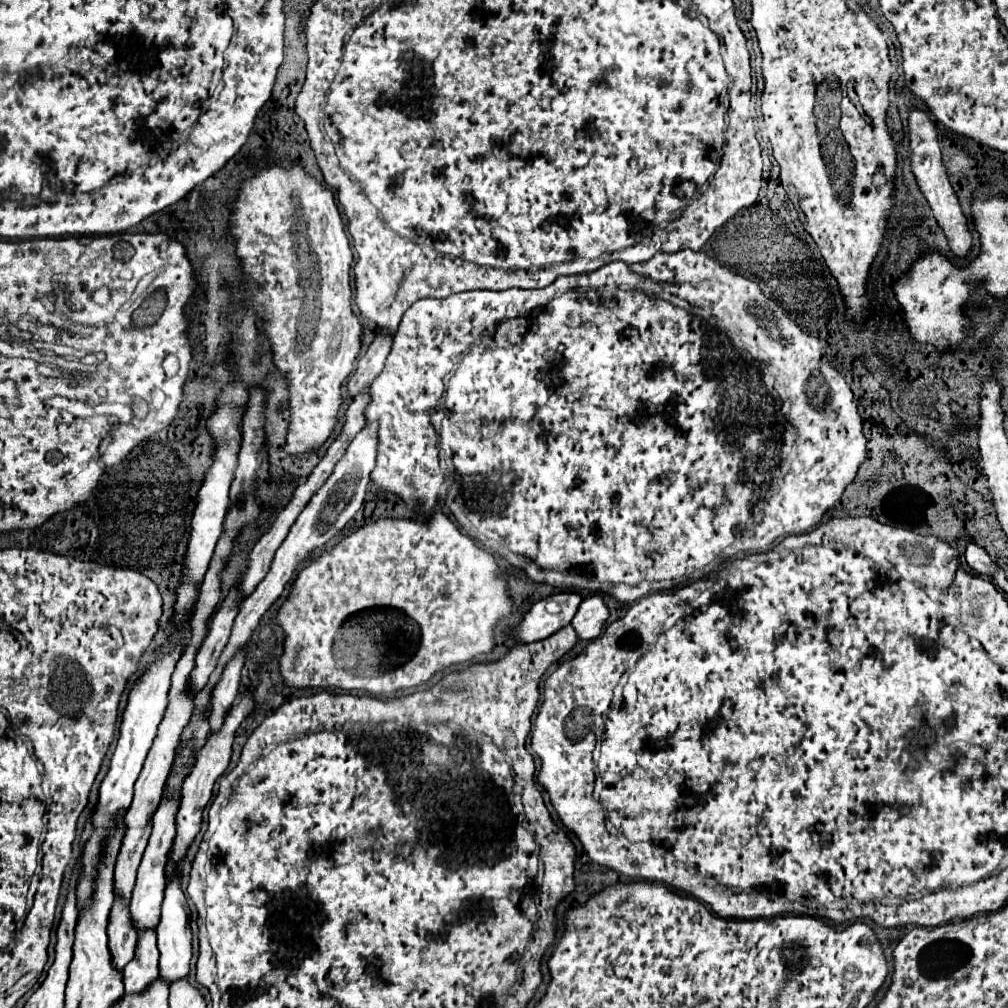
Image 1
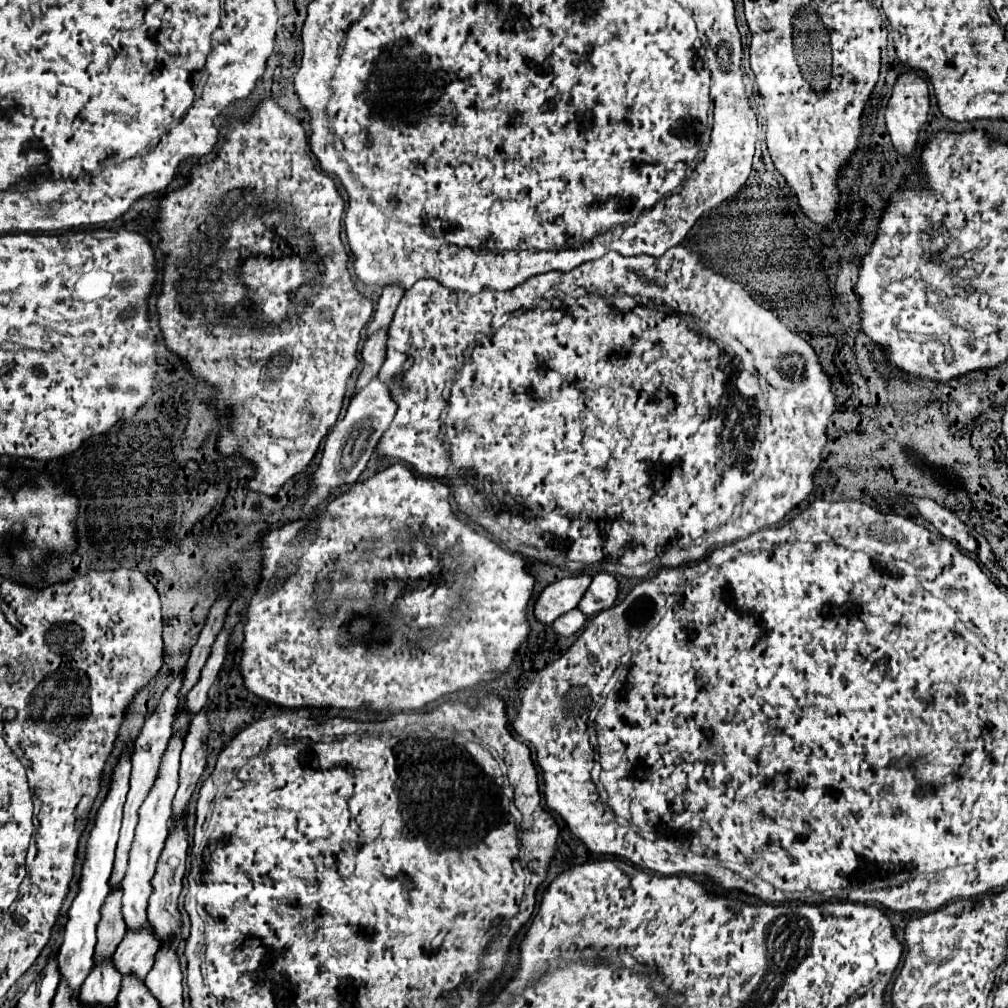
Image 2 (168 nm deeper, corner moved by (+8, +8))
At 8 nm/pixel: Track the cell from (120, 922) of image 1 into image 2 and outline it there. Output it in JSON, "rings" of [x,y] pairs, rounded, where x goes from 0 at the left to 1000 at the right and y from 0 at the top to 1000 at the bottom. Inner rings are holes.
{"rings":[[[107,949],[107,953],[97,953],[81,977],[81,985],[79,985],[81,993],[99,999],[115,997],[119,973],[121,969],[119,965],[115,965],[115,957],[111,957],[111,949]]]}

